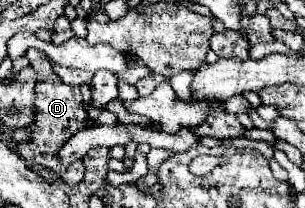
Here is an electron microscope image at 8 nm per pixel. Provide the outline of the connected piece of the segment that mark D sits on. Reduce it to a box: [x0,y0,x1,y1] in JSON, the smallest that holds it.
[17,49,87,185]

